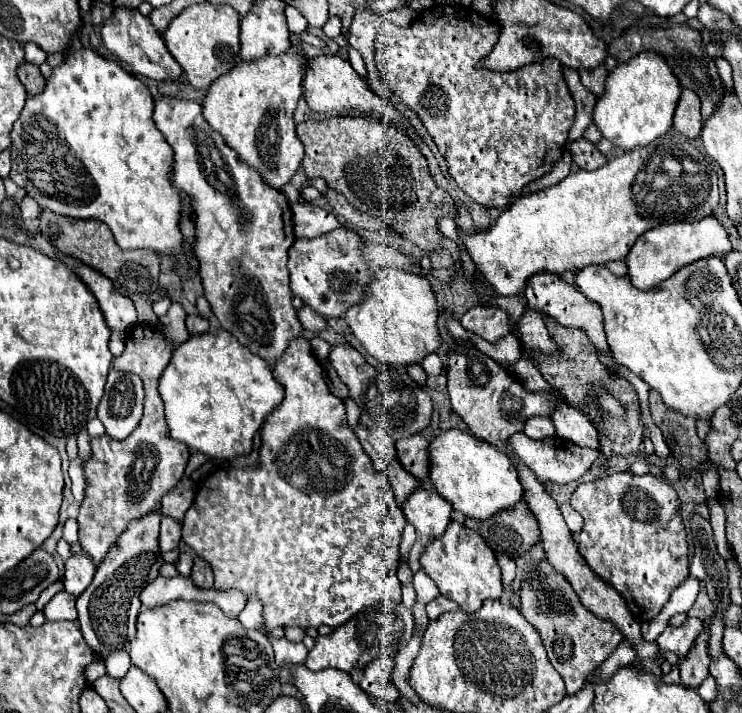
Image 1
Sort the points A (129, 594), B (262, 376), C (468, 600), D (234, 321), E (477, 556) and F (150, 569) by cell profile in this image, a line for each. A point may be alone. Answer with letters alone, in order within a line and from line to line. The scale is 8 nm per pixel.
A F
B
C E
D

